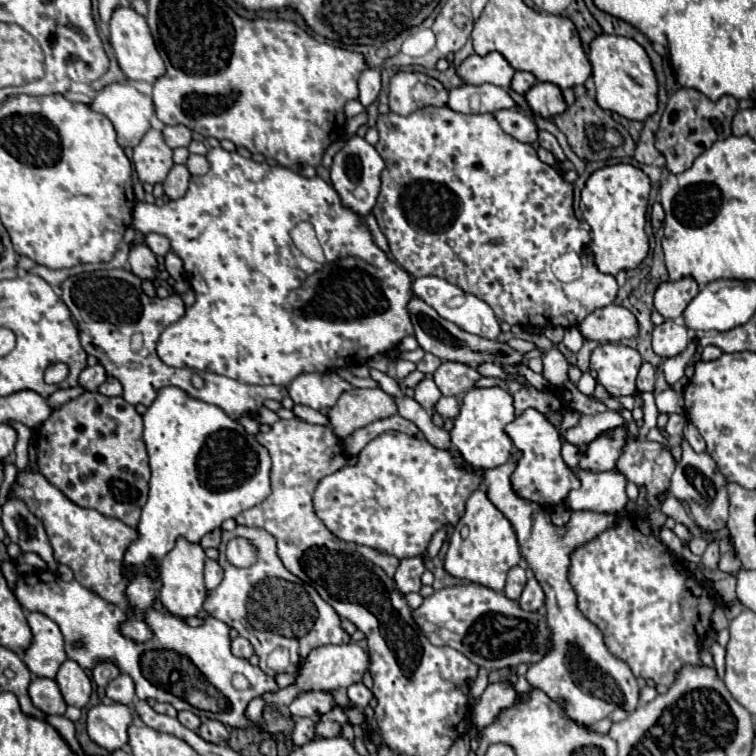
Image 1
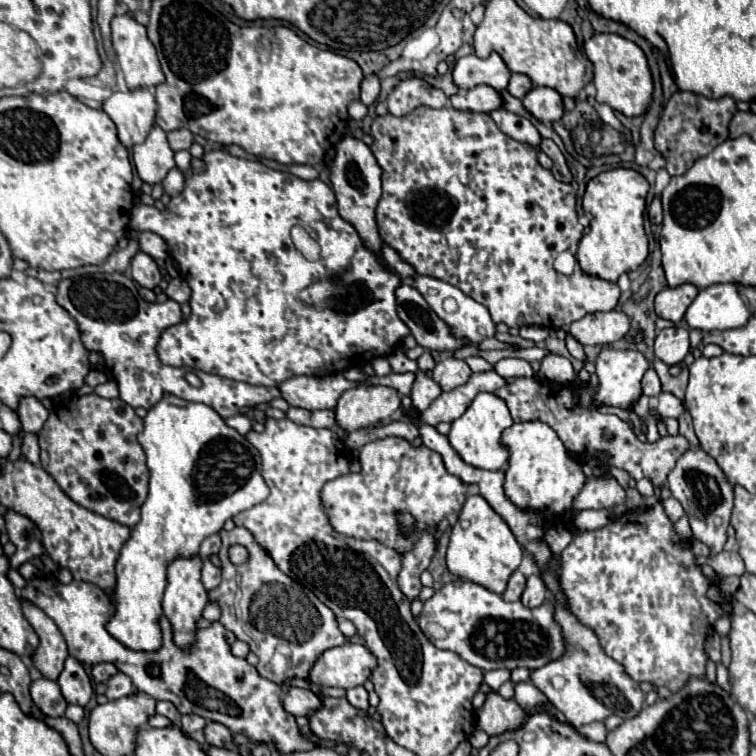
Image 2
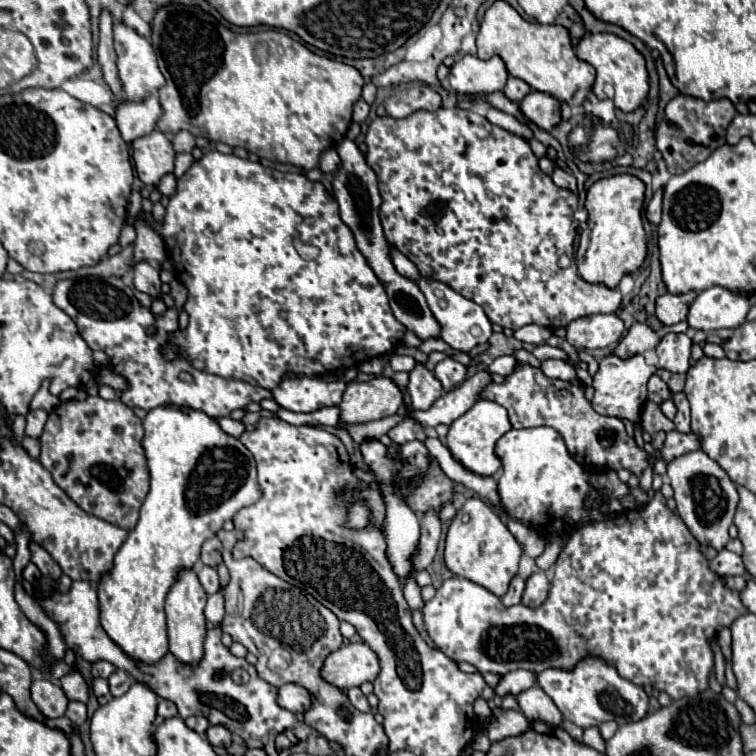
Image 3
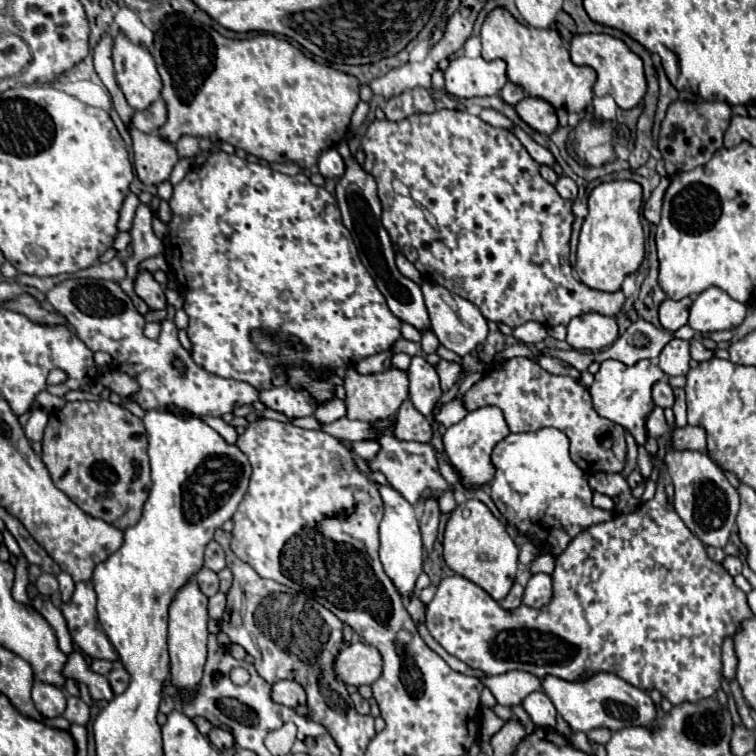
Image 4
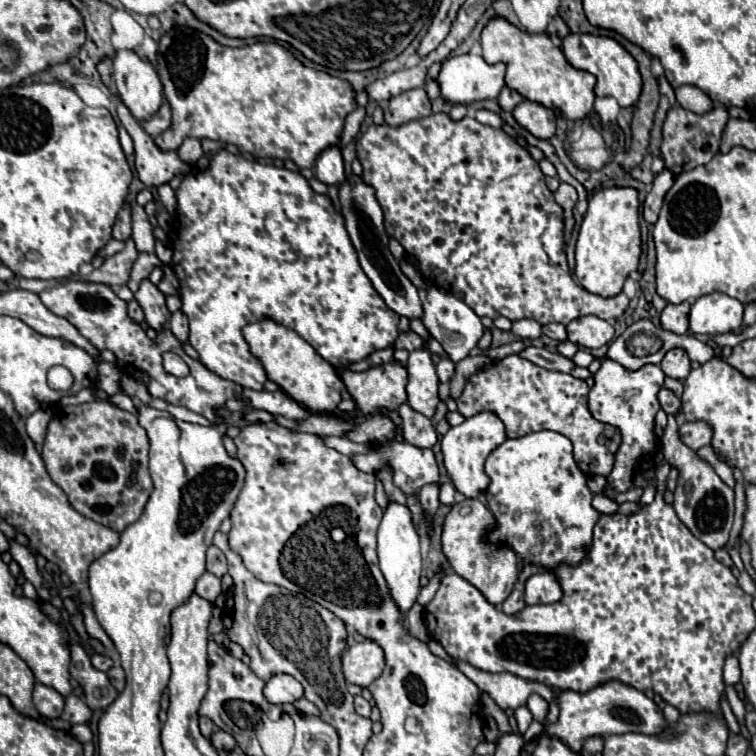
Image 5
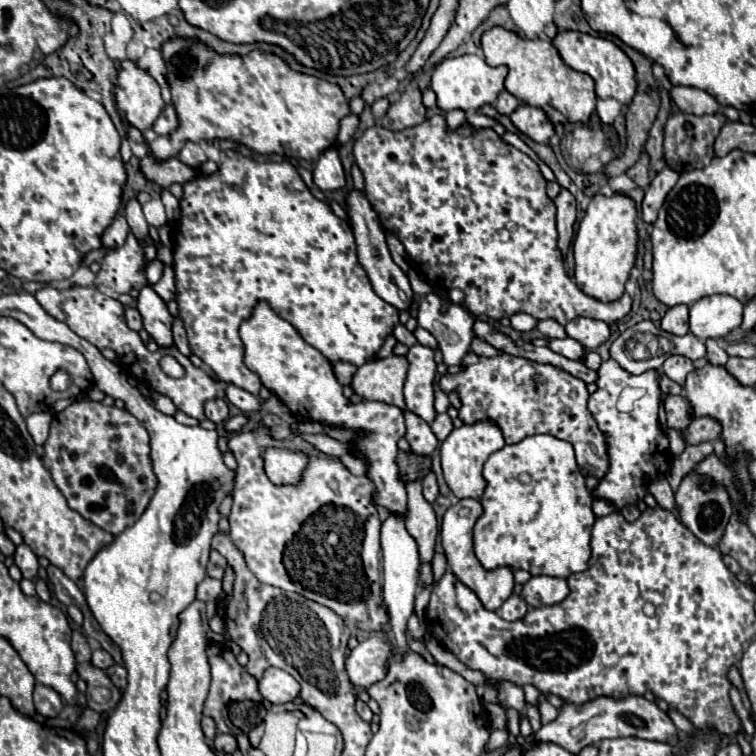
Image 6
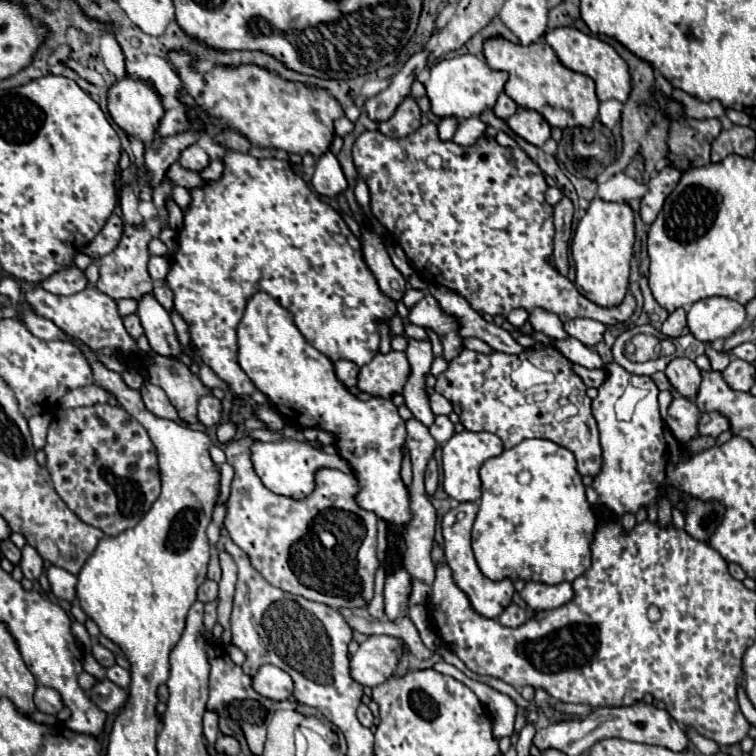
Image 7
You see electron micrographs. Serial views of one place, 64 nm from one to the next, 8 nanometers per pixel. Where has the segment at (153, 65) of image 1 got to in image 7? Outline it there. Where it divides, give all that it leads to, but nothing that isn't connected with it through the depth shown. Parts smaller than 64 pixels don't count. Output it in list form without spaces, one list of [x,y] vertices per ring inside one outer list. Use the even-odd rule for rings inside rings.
[[[124,76],[108,90],[108,110],[114,122],[128,134],[152,142],[156,124],[164,116],[158,92],[144,80]]]

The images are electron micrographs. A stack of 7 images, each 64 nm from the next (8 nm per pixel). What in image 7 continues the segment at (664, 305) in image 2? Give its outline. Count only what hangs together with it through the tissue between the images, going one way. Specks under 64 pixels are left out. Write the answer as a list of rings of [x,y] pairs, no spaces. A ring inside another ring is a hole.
[[[676,308],[674,312],[670,312],[666,322],[662,324],[662,334],[668,336],[668,338],[678,338],[678,336],[684,336],[688,332],[690,330],[688,330],[688,324],[686,324],[684,308]]]

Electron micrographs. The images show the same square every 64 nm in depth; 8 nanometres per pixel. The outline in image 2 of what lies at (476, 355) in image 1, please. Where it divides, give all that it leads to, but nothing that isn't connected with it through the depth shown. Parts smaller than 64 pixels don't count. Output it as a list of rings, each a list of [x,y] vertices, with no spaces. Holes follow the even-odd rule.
[[[402,284],[396,290],[396,296],[400,318],[408,324],[412,336],[422,348],[442,354],[454,354],[462,346],[470,344],[470,340],[466,338],[456,338],[450,326],[444,320],[440,320],[436,312],[432,312],[432,308],[428,308],[426,300],[412,286]]]

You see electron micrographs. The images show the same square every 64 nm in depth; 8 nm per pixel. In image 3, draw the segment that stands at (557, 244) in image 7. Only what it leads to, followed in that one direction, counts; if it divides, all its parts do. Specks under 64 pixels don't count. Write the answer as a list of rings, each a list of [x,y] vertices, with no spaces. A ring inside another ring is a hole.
[[[554,166],[554,174],[552,180],[560,186],[560,188],[568,188],[568,190],[576,190],[576,178],[572,174],[568,174],[564,168]]]

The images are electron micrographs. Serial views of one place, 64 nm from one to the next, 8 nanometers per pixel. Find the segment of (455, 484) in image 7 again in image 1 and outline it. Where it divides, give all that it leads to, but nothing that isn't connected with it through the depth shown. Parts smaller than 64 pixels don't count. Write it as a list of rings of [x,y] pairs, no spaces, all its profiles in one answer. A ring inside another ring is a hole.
[[[500,386],[490,388],[472,388],[464,394],[460,414],[454,418],[454,428],[450,432],[452,444],[460,450],[464,460],[476,468],[496,468],[508,460],[512,454],[512,440],[506,434],[506,424],[514,420],[512,394]]]

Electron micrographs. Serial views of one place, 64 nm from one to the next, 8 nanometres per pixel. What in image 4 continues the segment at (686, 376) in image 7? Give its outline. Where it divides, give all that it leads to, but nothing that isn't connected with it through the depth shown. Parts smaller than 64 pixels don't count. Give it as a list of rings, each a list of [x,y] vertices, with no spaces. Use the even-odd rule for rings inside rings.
[[[672,338],[660,352],[660,368],[668,376],[680,376],[690,370],[690,342],[682,338]]]

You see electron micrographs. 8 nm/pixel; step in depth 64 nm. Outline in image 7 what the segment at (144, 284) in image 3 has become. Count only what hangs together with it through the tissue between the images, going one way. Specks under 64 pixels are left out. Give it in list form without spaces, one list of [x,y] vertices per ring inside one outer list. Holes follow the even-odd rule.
[[[144,294],[140,298],[136,314],[140,316],[144,334],[148,336],[150,346],[156,354],[180,356],[182,348],[176,338],[176,330],[170,320],[170,314],[164,310],[164,306],[152,294]]]

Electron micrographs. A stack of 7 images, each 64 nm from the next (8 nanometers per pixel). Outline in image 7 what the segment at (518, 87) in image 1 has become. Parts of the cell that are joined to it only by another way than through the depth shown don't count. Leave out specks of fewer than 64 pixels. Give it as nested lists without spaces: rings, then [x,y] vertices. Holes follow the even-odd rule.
[[[502,92],[502,94],[498,96],[498,102],[494,104],[494,114],[506,120],[506,118],[512,116],[516,110],[518,110],[518,104],[516,104],[506,92]]]

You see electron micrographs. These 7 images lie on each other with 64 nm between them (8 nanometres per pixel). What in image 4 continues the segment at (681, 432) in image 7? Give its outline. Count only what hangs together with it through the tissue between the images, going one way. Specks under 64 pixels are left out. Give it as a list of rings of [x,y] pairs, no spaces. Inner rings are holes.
[[[658,380],[654,386],[652,386],[652,400],[656,406],[660,408],[670,408],[674,404],[674,394],[672,394],[672,388],[668,382],[664,380]]]

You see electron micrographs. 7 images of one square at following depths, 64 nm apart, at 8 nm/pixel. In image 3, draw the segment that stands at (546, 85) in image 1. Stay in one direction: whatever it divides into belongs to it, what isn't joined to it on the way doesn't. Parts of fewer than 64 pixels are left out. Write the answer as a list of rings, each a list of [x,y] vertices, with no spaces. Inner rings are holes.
[[[532,90],[520,102],[520,108],[522,108],[522,112],[526,114],[528,120],[536,122],[544,130],[552,130],[562,120],[560,118],[560,102],[548,92]]]

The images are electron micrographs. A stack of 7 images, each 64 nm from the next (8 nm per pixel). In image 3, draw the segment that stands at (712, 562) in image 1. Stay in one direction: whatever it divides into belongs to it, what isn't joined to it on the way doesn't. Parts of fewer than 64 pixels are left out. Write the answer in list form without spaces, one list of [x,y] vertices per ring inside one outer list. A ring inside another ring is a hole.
[[[702,449],[672,460],[672,464],[668,464],[668,478],[674,490],[674,500],[678,504],[678,514],[688,526],[690,534],[700,544],[708,544],[714,550],[722,550],[728,542],[728,528],[732,524],[738,504],[738,492],[734,482]]]

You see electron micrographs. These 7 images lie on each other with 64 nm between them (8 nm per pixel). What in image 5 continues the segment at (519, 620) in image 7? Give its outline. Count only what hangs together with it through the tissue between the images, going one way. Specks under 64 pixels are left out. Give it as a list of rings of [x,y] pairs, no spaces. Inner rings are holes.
[[[512,590],[512,594],[502,602],[502,612],[504,614],[516,614],[520,612],[520,608],[524,608],[524,594],[522,590]]]

